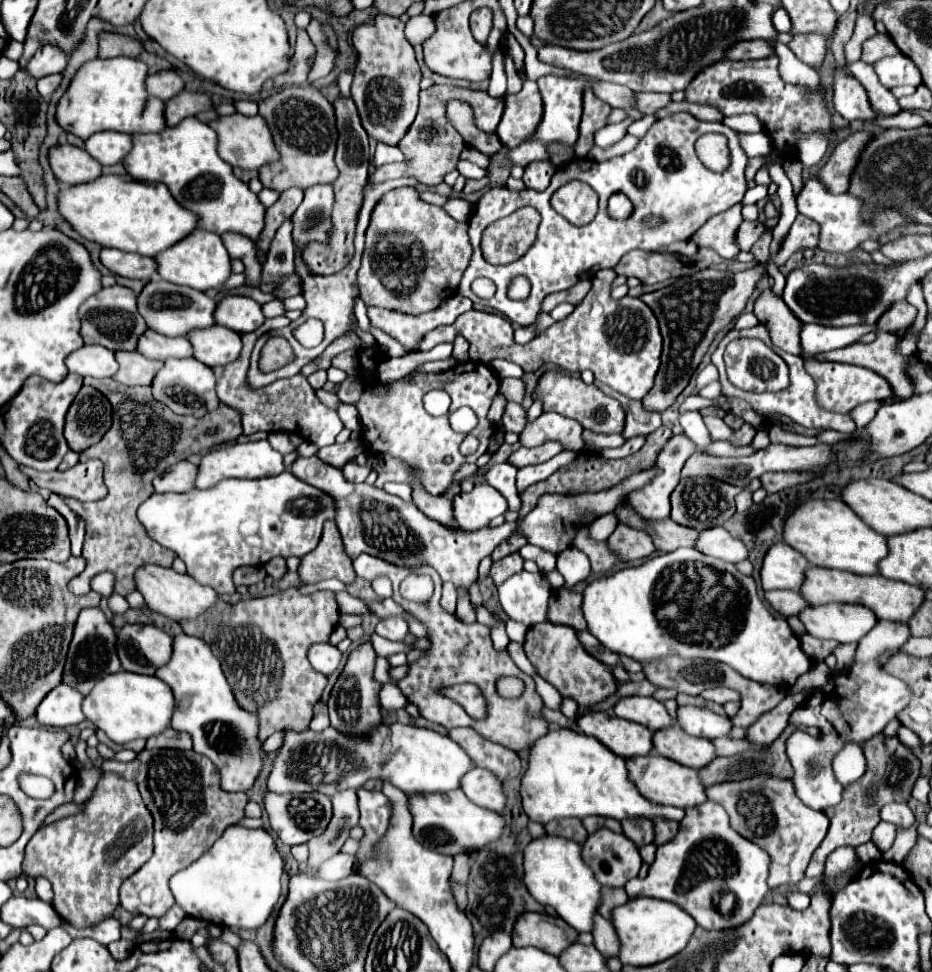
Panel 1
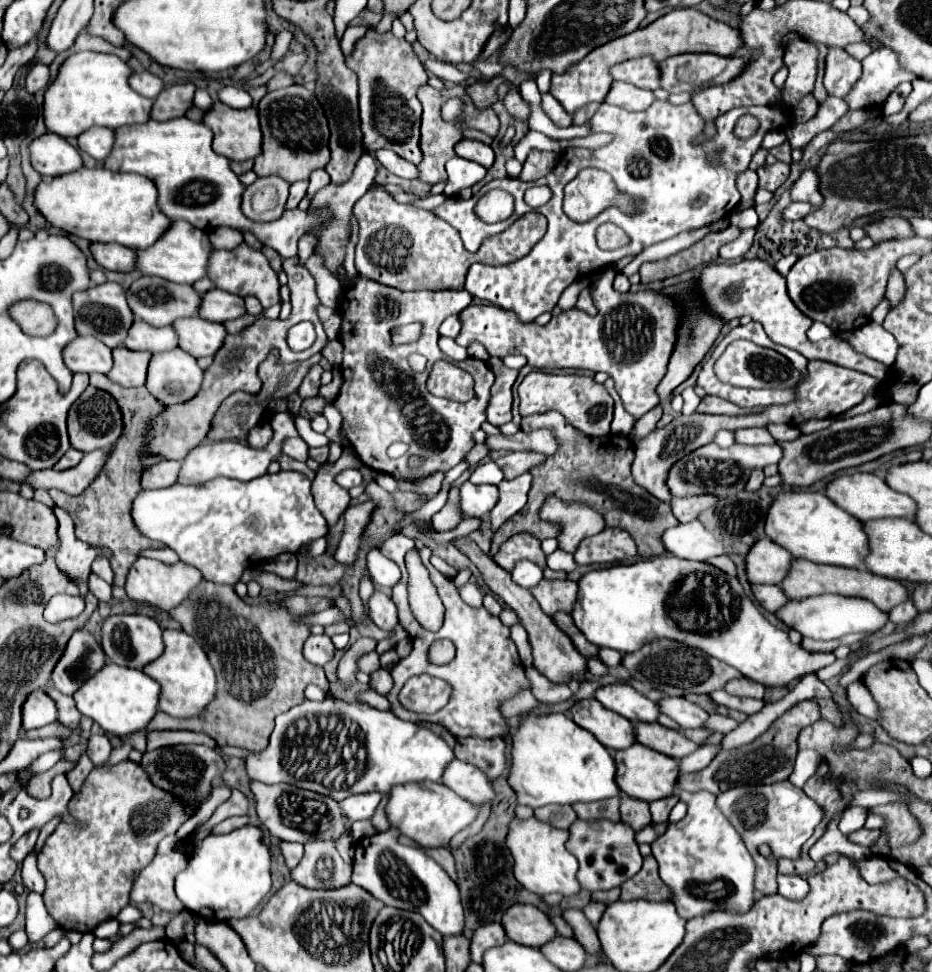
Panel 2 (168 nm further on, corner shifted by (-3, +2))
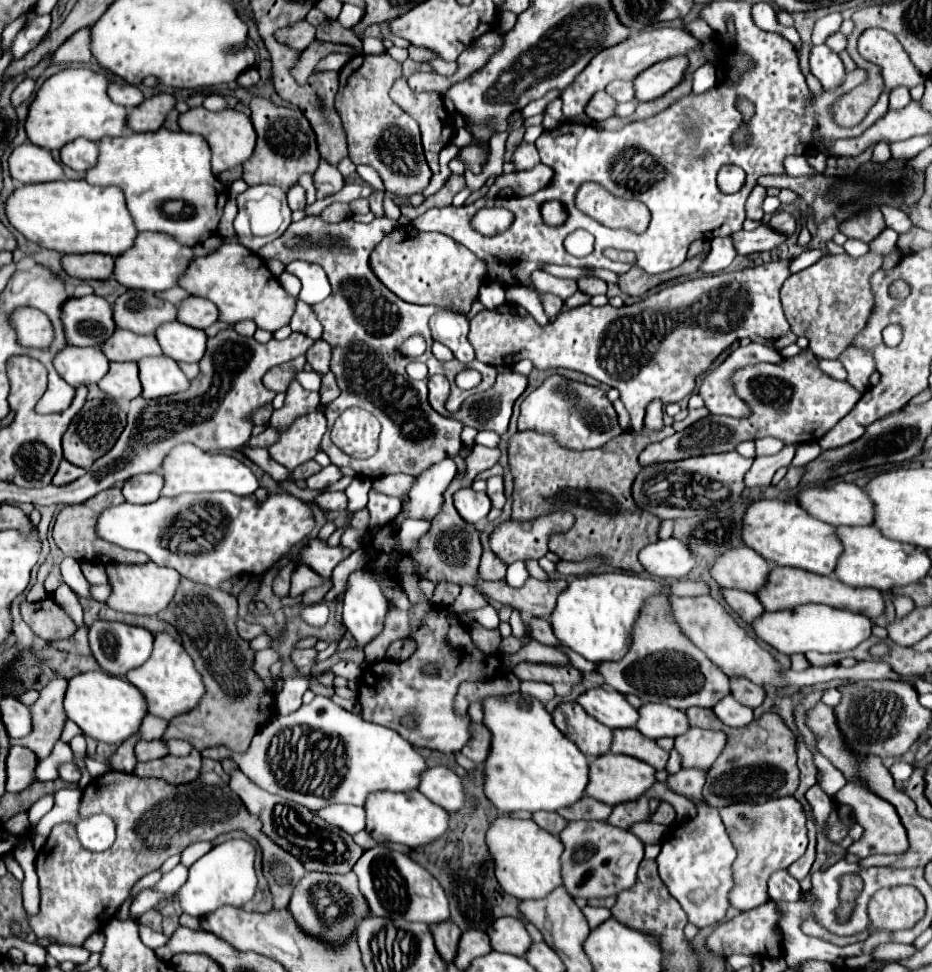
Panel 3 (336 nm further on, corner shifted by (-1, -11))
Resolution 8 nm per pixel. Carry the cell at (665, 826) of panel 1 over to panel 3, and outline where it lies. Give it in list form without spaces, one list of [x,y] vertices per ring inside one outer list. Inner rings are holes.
[[[660,801],[656,813],[650,817],[650,821],[662,823],[662,825],[670,825],[674,819],[676,819],[676,811],[674,811],[674,807],[672,807],[670,803],[666,803],[666,801]]]

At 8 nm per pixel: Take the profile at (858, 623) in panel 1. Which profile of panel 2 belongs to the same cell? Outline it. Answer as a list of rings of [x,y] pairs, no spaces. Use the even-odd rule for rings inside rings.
[[[824,594],[824,596],[814,596],[808,600],[790,600],[776,616],[790,628],[796,628],[802,636],[814,638],[814,640],[834,640],[842,638],[844,634],[860,632],[860,634],[870,634],[882,628],[888,622],[888,614],[880,612],[872,602],[860,600],[860,598],[846,598],[846,596],[836,596],[836,594]]]

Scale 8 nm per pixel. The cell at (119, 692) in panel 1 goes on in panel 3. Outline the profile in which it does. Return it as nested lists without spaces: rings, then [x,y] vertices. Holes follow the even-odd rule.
[[[88,671],[72,677],[64,695],[64,711],[70,721],[74,721],[84,735],[90,735],[102,743],[120,745],[126,737],[138,731],[146,711],[146,699],[128,681],[108,675],[104,671]]]

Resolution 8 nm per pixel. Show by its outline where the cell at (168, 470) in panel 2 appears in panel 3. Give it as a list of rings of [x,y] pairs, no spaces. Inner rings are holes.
[[[144,473],[138,477],[130,477],[124,483],[122,495],[128,503],[152,503],[160,497],[162,491],[162,475],[160,473]]]

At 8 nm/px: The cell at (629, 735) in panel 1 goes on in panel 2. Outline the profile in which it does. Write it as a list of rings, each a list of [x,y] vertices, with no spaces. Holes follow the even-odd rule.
[[[596,698],[576,702],[570,708],[572,720],[592,732],[598,742],[610,750],[624,750],[636,742],[636,728],[630,720],[624,720],[620,714],[604,708]]]

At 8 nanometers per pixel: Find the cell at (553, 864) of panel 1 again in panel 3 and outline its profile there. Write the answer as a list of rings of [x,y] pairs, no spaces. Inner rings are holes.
[[[500,815],[486,831],[486,845],[494,861],[494,875],[500,887],[516,899],[546,897],[552,889],[562,885],[560,855],[562,843],[552,833],[540,829],[532,819],[514,819]]]

